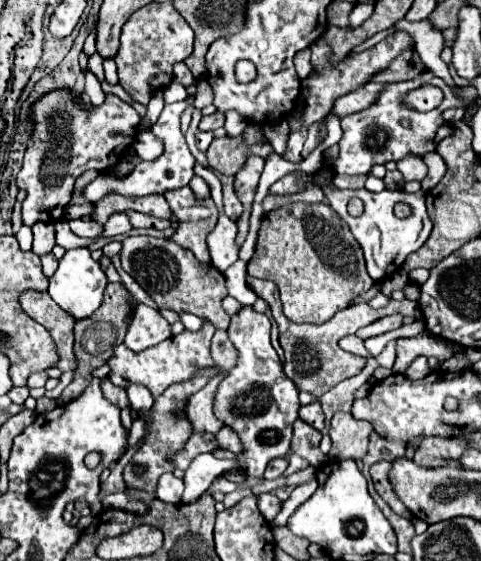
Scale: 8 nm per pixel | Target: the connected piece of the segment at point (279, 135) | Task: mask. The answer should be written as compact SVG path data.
M284 119L275 124L267 123L267 125L263 127L263 135L267 137L267 141L271 143L271 147L273 147L273 151L275 151L277 155L285 155L289 137L287 120Z

